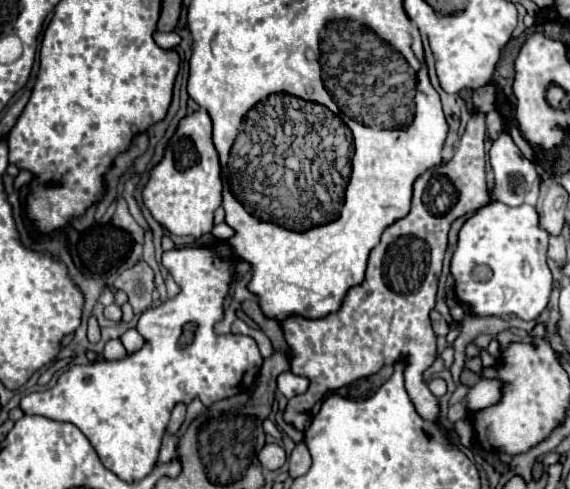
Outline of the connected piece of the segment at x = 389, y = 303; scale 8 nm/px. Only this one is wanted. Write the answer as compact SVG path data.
M476 113L466 125L464 135L460 137L458 149L454 157L442 165L442 169L430 169L422 177L416 179L414 183L414 199L412 199L412 209L410 213L390 225L380 243L372 249L368 269L366 269L366 279L362 285L356 285L348 291L342 307L338 313L332 313L324 319L304 319L304 317L290 317L280 323L284 337L288 345L292 347L292 373L302 375L310 379L310 389L304 395L296 395L294 399L288 401L284 419L292 423L298 431L306 431L310 425L310 415L304 411L310 411L316 401L322 401L328 393L338 391L344 385L350 385L356 379L368 377L378 373L384 365L390 365L398 361L400 357L408 359L406 367L406 391L410 399L414 401L418 413L424 419L434 421L438 417L438 399L430 393L428 385L424 383L424 371L434 363L438 357L436 349L436 335L430 325L428 313L434 309L434 299L436 299L436 287L438 287L438 277L442 271L442 261L444 253L448 247L448 231L450 225L466 215L472 209L480 209L490 201L488 191L486 191L486 149L484 149L484 135L486 135L486 125L484 125L484 115Z

